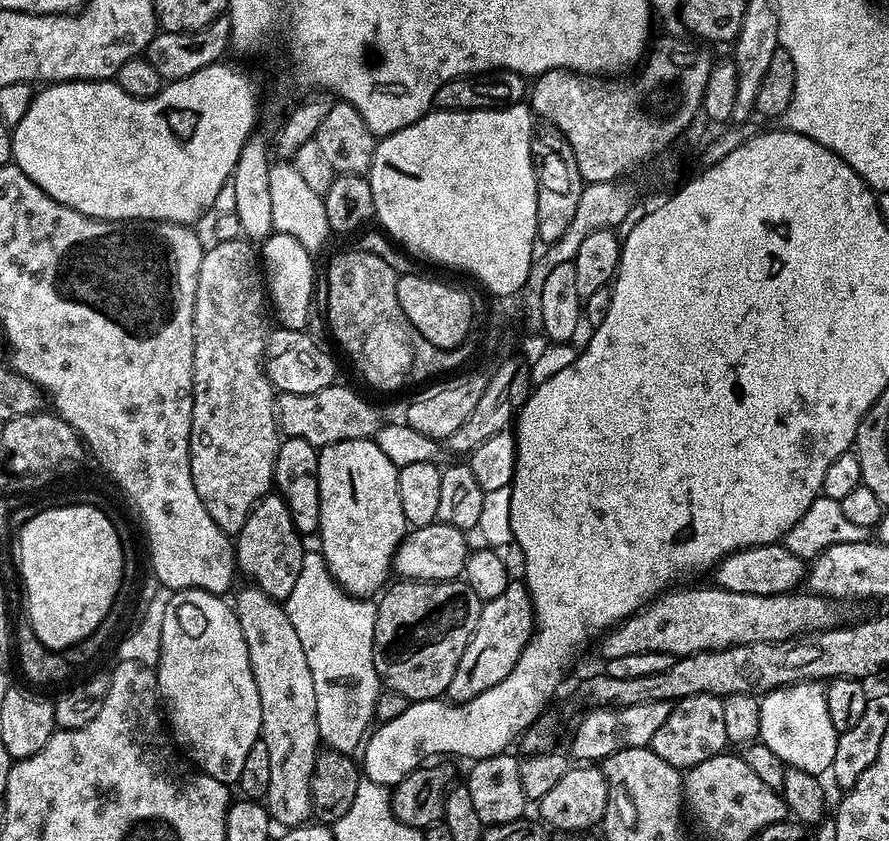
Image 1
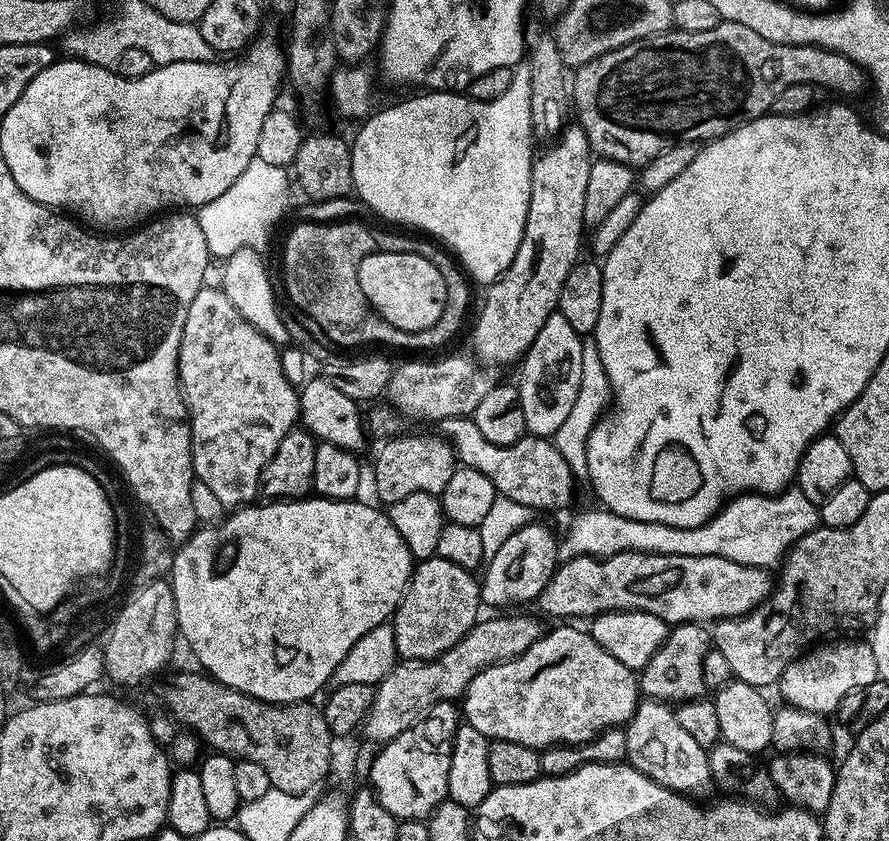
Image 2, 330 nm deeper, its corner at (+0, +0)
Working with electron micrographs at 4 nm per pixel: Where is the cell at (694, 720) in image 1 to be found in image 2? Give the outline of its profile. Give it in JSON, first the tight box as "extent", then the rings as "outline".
{"extent":[638,624,713,706],"outline":[[[678,624],[669,627],[666,642],[658,646],[658,654],[638,672],[638,687],[647,699],[660,700],[669,706],[699,700],[706,689],[702,678],[704,656],[713,647],[711,631],[704,624]]]}

